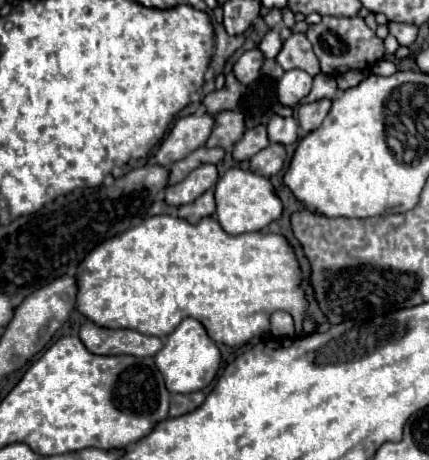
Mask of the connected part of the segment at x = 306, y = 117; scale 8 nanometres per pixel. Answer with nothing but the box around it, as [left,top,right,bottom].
[298,100,332,134]

